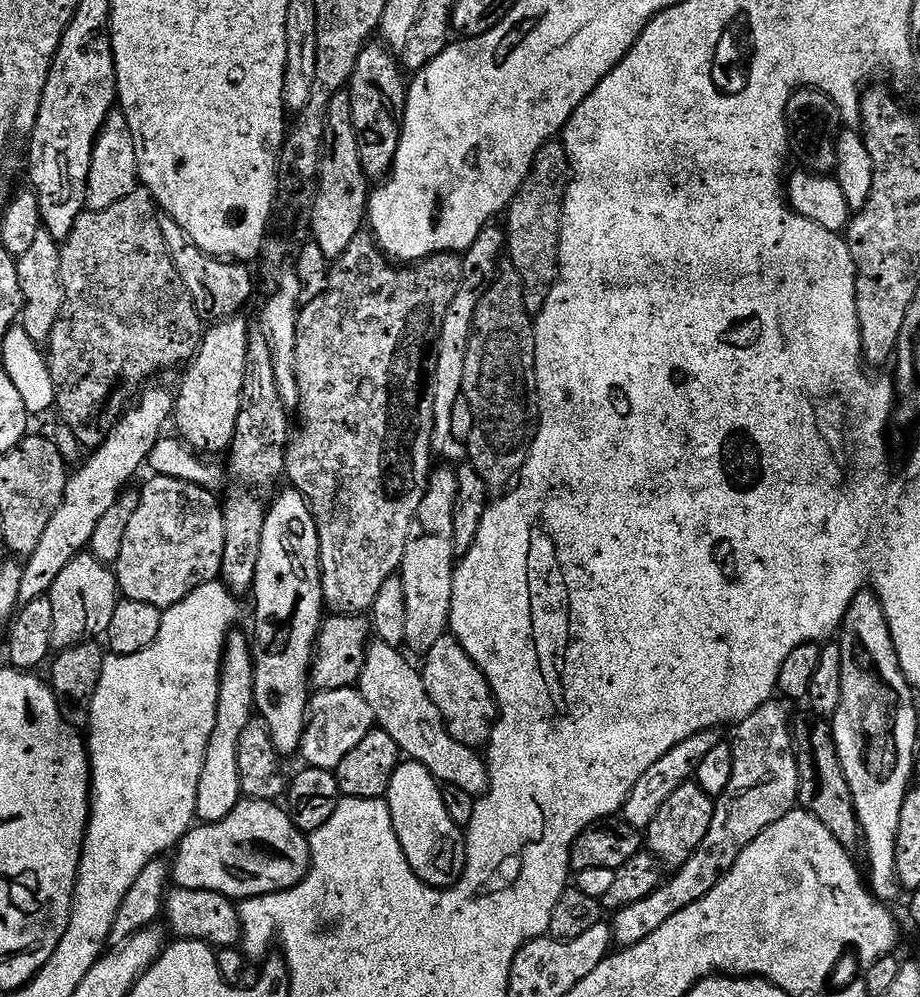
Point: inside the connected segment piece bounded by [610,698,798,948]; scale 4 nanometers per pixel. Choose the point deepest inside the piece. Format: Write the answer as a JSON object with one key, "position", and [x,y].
{"position":[764,787]}

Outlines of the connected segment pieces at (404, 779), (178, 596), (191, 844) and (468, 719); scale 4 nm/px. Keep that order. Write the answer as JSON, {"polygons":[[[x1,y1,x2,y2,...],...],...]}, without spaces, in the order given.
{"polygons":[[[405,759,390,778,386,807,390,810,392,829,398,834,402,854,414,870,414,874,431,888,453,888,468,865,468,849,465,833,446,814,440,793,442,785,416,760]],[[153,475,145,488,139,489,138,510,130,526,126,526,126,538,122,538,122,554,114,565,116,583,123,599,146,602,159,608,173,608,199,586,215,581,221,572,222,553,225,549,225,518,219,497,211,489,199,484]],[[242,798,222,822,189,828,183,848,184,856,171,861,171,883,186,890,220,892,233,902,290,890,301,884,312,868,309,837,271,800]],[[451,634,438,638,438,642,430,646,423,660,424,685,434,706,438,706,448,733,468,748,483,749,492,736,492,725,496,722,498,709,496,698,492,695,492,687,482,670]]]}

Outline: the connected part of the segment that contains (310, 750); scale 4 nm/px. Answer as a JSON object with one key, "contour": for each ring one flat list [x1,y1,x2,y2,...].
{"contour":[[359,687,316,692,311,697,308,710,308,723,304,725,304,737,300,743,299,755,304,756,303,763,310,768,321,768,333,771,366,738,366,734,374,727,374,717,370,710,370,702,362,698]]}

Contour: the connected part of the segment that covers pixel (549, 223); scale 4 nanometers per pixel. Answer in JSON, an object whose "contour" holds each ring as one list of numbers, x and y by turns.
{"contour":[[549,142,538,150,534,158,534,166,522,182,518,194,512,199,506,209,508,224,506,223,506,256,516,267,516,273,522,278,524,287,524,305,529,316,535,318,540,315,542,306,546,306,546,298,550,298,550,290,556,285,560,276,560,231,564,221,564,196,568,192,568,182,572,174,572,165,568,162,568,155,563,143]]}

